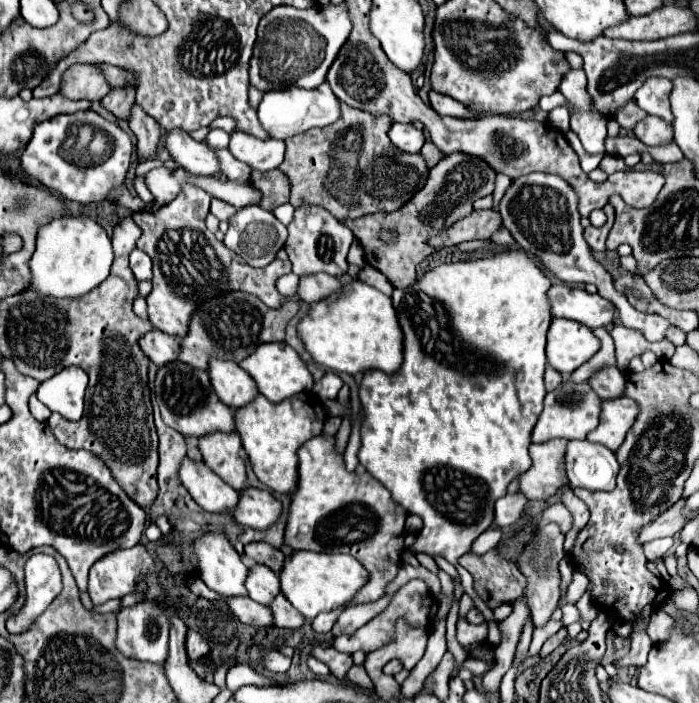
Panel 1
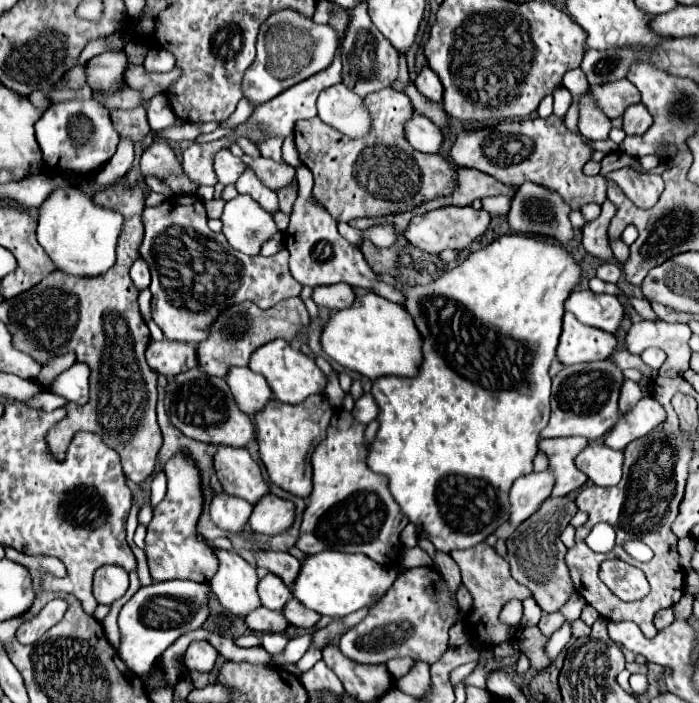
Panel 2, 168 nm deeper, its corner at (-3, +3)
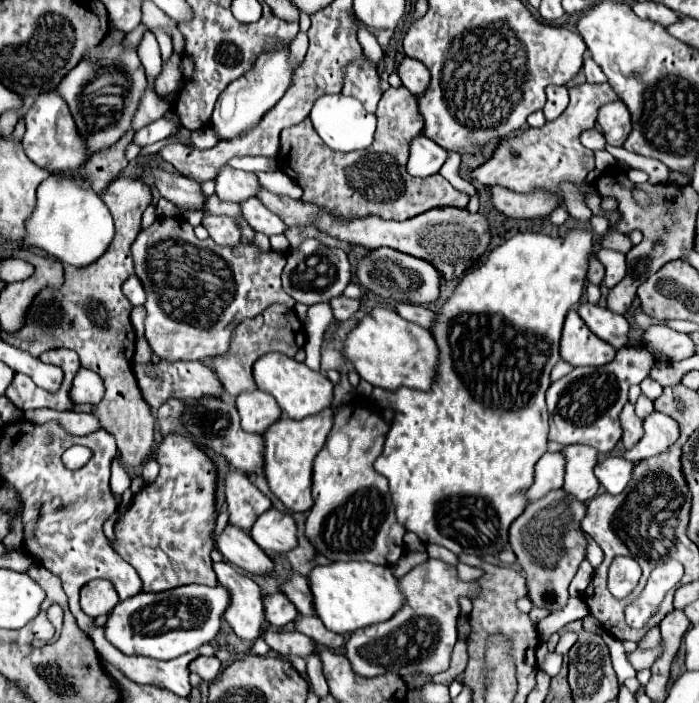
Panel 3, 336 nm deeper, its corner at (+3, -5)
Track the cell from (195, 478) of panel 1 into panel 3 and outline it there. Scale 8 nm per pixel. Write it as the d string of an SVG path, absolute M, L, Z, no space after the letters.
M226 527L216 539L220 553L236 567L252 575L270 575L274 571L274 561L262 551L262 547L236 527Z

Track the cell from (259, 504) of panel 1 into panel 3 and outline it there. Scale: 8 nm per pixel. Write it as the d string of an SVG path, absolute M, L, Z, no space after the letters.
M276 509L262 513L254 523L250 535L258 545L262 545L268 555L288 553L298 547L298 527L292 515L280 513Z

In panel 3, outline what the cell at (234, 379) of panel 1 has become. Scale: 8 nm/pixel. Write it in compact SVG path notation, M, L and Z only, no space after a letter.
M260 389L238 395L236 407L242 419L242 427L258 435L264 435L270 429L270 425L274 425L282 417L282 409L276 403L276 399Z

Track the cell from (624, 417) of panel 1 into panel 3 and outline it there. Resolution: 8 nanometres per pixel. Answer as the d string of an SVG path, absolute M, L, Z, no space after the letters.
M654 411L644 421L644 437L640 439L638 447L626 451L624 457L638 463L640 459L660 455L660 453L668 451L668 447L674 445L678 441L678 437L680 437L678 423L672 417Z

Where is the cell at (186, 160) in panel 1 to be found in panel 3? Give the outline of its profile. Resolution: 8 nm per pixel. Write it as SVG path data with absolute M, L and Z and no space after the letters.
M224 167L216 177L216 195L220 201L244 203L250 197L256 197L260 191L258 177L254 173L238 171L232 167Z

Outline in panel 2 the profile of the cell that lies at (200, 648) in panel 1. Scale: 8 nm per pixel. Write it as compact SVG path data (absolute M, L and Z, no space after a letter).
M192 641L184 653L184 665L190 671L212 671L218 651L208 641Z

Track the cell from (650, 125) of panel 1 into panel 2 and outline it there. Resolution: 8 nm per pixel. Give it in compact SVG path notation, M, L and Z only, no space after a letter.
M642 103L628 107L628 111L624 113L622 121L624 121L622 129L626 131L626 135L644 135L654 123L650 111Z

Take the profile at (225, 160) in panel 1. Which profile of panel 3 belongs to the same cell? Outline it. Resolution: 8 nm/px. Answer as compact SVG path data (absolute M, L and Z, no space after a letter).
M256 197L248 199L240 207L242 207L242 213L244 213L244 219L252 225L254 231L264 233L268 237L286 233L288 227L282 223L282 219L278 219L278 215L274 215L270 209L266 209Z

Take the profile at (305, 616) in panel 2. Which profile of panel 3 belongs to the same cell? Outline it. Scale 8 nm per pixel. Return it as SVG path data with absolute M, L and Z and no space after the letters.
M298 617L296 621L296 627L300 633L312 637L318 645L326 645L330 649L342 649L344 647L344 637L342 635L336 635L332 631L328 631L322 623L322 619L318 617Z

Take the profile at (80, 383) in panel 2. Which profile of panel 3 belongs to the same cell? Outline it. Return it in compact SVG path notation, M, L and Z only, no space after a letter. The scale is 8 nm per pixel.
M80 369L72 383L72 399L76 403L100 403L104 397L104 381L88 369Z

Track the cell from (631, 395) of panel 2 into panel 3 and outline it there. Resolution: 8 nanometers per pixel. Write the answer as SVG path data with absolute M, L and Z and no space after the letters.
M626 403L626 407L622 409L620 423L622 423L622 429L624 429L622 443L624 443L626 449L632 449L632 447L642 439L642 435L644 435L642 419L636 417L636 413L634 413L634 405L632 405L632 403Z

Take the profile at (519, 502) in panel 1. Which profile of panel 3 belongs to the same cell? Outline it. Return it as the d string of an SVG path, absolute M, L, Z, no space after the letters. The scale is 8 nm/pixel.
M562 451L544 453L536 463L536 477L534 477L534 485L528 489L528 499L536 501L548 491L562 487L564 467L566 467L566 457L562 455Z

